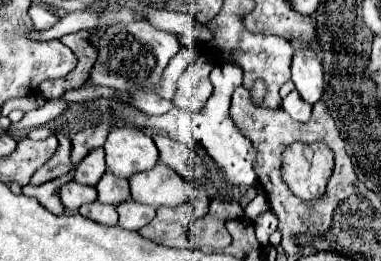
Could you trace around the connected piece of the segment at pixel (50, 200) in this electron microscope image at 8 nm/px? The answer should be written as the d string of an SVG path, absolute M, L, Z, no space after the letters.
M73 171L67 173L65 177L59 177L59 179L53 179L49 183L43 183L39 187L35 185L25 185L23 187L23 193L29 195L29 197L35 197L43 207L47 207L51 213L61 213L61 215L69 215L71 211L67 211L63 205L61 205L61 199L59 199L59 189L61 185L65 185L69 179L73 179Z

